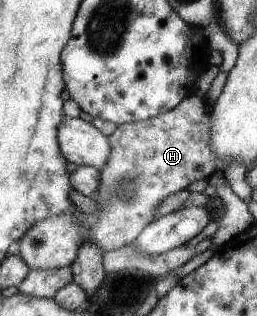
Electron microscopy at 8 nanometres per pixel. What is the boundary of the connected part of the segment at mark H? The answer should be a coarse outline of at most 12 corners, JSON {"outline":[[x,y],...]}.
{"outline":[[196,94],[108,135],[95,212],[19,239],[30,270],[69,266],[85,240],[134,241],[168,195],[220,169]]}

